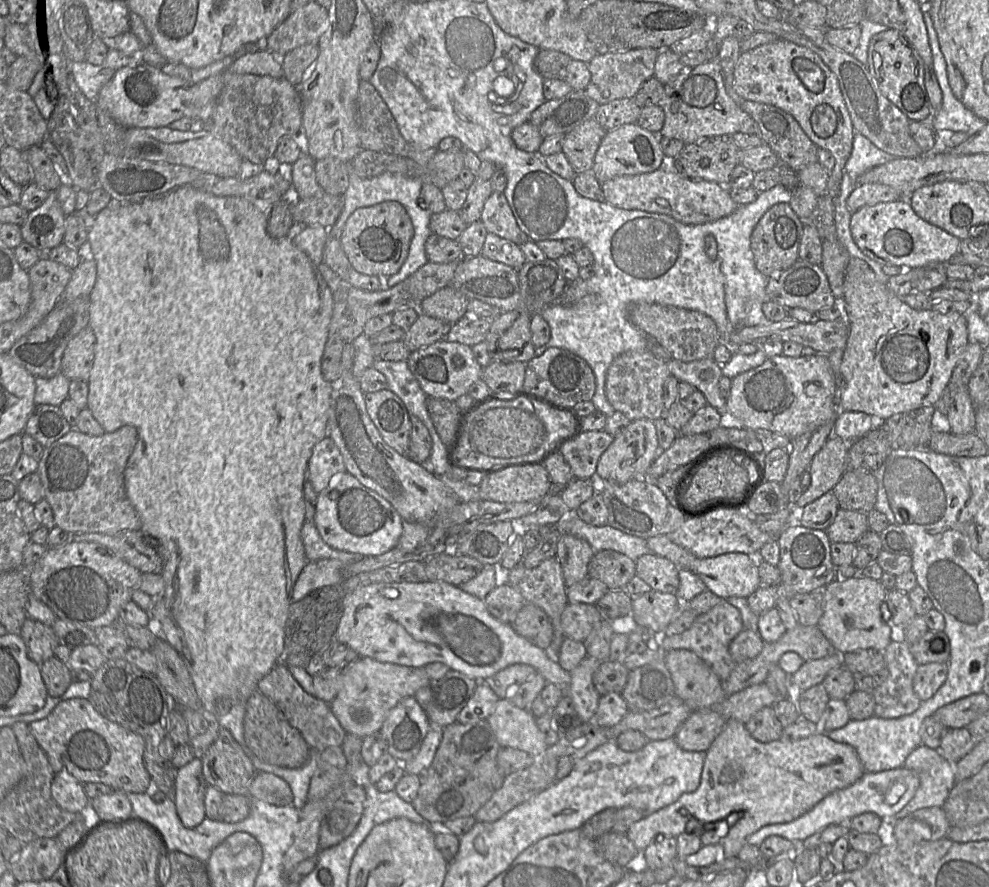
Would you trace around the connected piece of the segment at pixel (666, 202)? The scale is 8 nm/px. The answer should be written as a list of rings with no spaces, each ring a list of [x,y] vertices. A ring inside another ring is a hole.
[[[672,167],[615,177],[602,183],[601,188],[605,201],[615,207],[664,214],[687,225],[713,222],[730,215],[739,207],[726,186],[704,179],[691,179]]]

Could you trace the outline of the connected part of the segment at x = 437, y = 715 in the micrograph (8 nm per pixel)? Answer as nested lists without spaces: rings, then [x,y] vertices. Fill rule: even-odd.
[[[449,670],[440,679],[431,680],[428,687],[432,691],[432,700],[425,713],[432,727],[444,728],[455,723],[478,683],[479,681],[455,670]]]

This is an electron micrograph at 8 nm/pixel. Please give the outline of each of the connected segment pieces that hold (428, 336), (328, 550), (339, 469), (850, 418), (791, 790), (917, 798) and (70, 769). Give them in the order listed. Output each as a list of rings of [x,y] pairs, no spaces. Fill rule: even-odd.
[[[420,314],[413,325],[405,331],[402,342],[412,352],[446,339],[451,323]]]
[[[306,520],[302,526],[301,529],[301,539],[304,546],[304,551],[306,558],[308,561],[314,561],[314,560],[320,560],[320,559],[337,559],[345,564],[353,563],[359,560],[364,559],[365,557],[362,554],[357,553],[350,553],[342,550],[337,550],[332,547],[330,547],[320,536],[319,532],[317,531],[317,528],[315,526],[314,521],[312,520]]]
[[[328,436],[315,444],[308,461],[307,478],[314,491],[319,494],[333,480],[338,478],[334,474],[345,472],[345,464],[339,448]]]
[[[840,411],[833,423],[833,433],[843,441],[855,441],[865,436],[884,420],[864,412]]]
[[[730,719],[706,751],[699,787],[694,792],[684,793],[674,803],[633,823],[626,836],[639,852],[643,852],[658,837],[677,837],[685,833],[691,819],[696,819],[700,824],[728,822],[725,825],[729,825],[729,831],[719,844],[724,849],[725,858],[737,857],[747,843],[747,838],[762,827],[795,820],[829,794],[853,785],[865,773],[855,748],[833,741],[826,733],[803,739],[779,739],[762,743],[750,735],[744,723]]]
[[[920,745],[906,758],[904,767],[918,774],[920,785],[911,801],[892,819],[884,820],[884,829],[889,824],[903,819],[916,810],[943,807],[956,784],[955,764],[943,758],[937,749]]]
[[[86,698],[60,702],[45,718],[28,724],[56,773],[67,773],[82,784],[102,783],[117,791],[146,793],[151,776],[144,764],[144,738],[102,716]]]

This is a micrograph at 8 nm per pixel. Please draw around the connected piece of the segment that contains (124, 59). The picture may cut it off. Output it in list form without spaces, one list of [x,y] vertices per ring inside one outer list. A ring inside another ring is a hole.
[[[109,48],[102,64],[93,65],[89,62],[73,62],[71,72],[75,83],[82,93],[91,101],[95,101],[101,88],[122,67],[144,63],[139,54],[125,55],[115,48]]]

